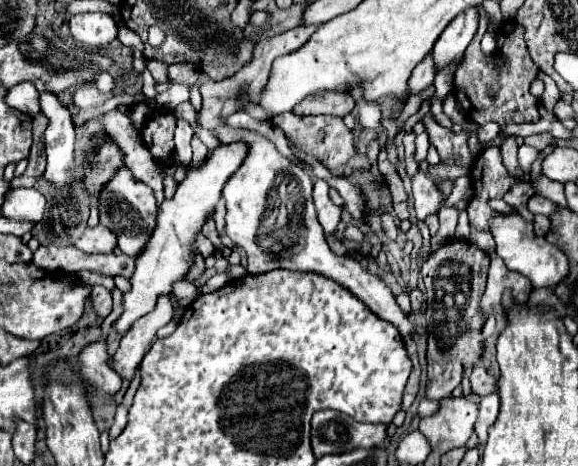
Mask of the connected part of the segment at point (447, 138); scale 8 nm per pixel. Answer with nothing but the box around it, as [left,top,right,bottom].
[420,113,474,165]

